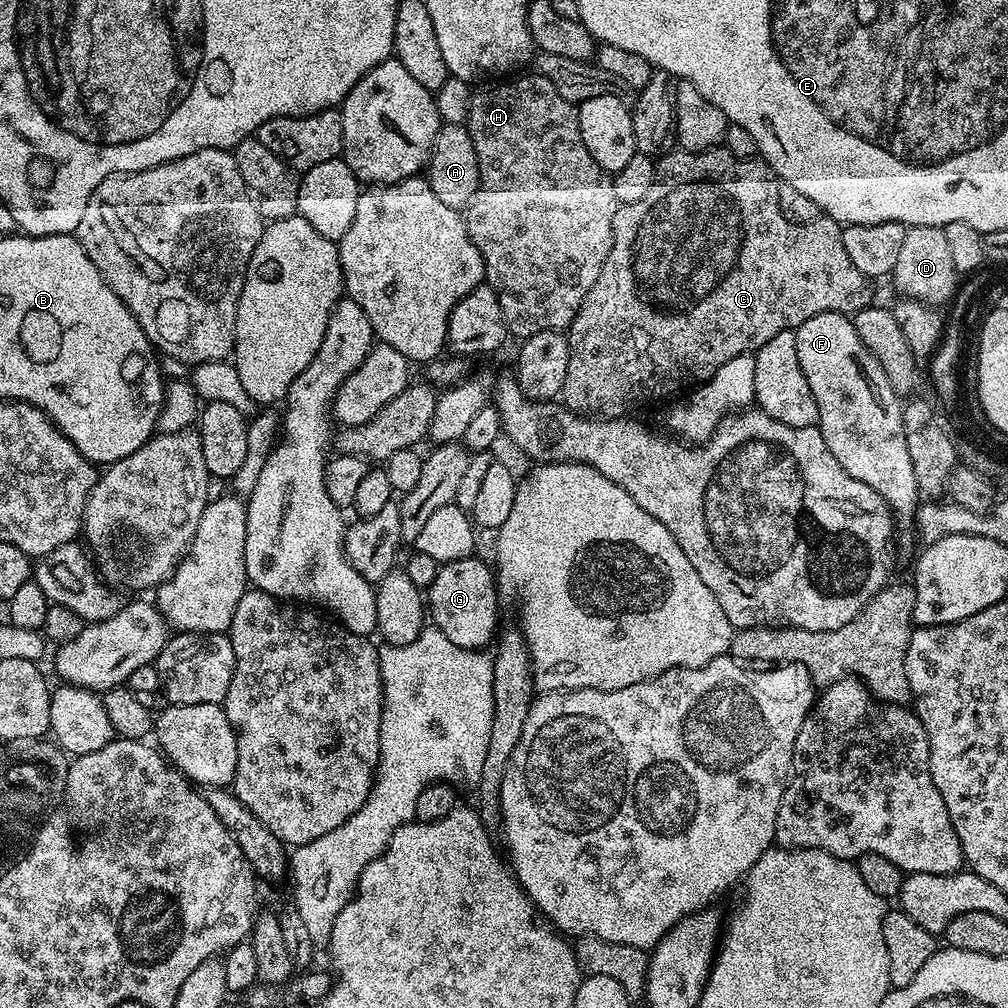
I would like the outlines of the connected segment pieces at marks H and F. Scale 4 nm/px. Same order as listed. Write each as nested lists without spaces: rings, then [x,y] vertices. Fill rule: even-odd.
[[[542,75],[520,76],[517,80],[508,79],[512,78],[500,78],[497,84],[488,84],[480,89],[477,87],[472,94],[466,127],[474,142],[474,154],[478,154],[480,181],[478,190],[474,190],[474,198],[466,209],[466,223],[474,246],[478,246],[482,254],[485,281],[494,290],[494,294],[498,294],[498,302],[502,306],[502,314],[509,333],[513,337],[523,338],[543,332],[558,332],[567,329],[572,323],[579,307],[582,306],[583,299],[597,281],[603,263],[610,254],[614,214],[618,205],[614,198],[612,176],[602,171],[598,162],[594,162],[590,150],[586,150],[586,142],[582,142],[582,130],[576,113],[577,105],[566,102],[566,98],[562,98],[562,94],[554,90],[554,82],[550,82]]]
[[[823,312],[814,318],[806,318],[795,333],[798,362],[802,365],[802,374],[806,374],[806,382],[810,382],[810,390],[814,390],[814,402],[818,402],[818,427],[830,454],[838,458],[838,466],[842,466],[850,478],[858,478],[858,482],[866,482],[866,486],[874,489],[892,509],[897,521],[915,521],[922,493],[915,478],[909,447],[906,446],[904,410],[890,382],[886,382],[882,366],[878,366],[874,354],[866,350],[862,338],[858,338],[858,330],[854,330],[845,313]]]

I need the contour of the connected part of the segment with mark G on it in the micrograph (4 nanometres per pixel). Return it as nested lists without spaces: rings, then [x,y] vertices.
[[[471,555],[461,560],[441,563],[438,578],[434,578],[434,582],[426,590],[426,612],[434,627],[446,634],[446,638],[450,638],[454,646],[484,650],[489,647],[488,643],[493,643],[497,635],[498,585],[493,569],[489,565],[487,568],[482,561],[476,559],[475,555]]]

